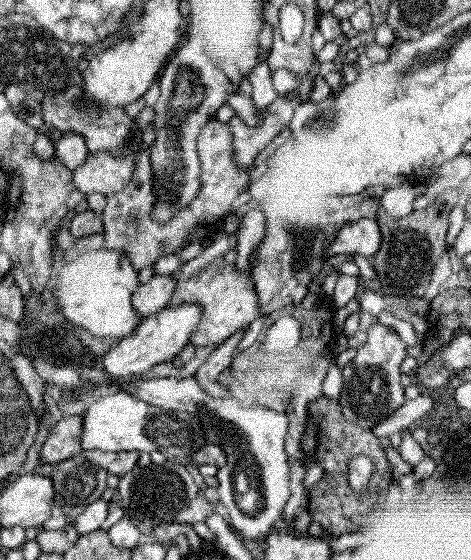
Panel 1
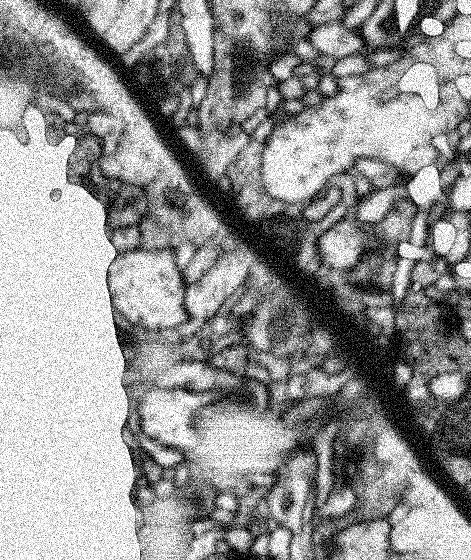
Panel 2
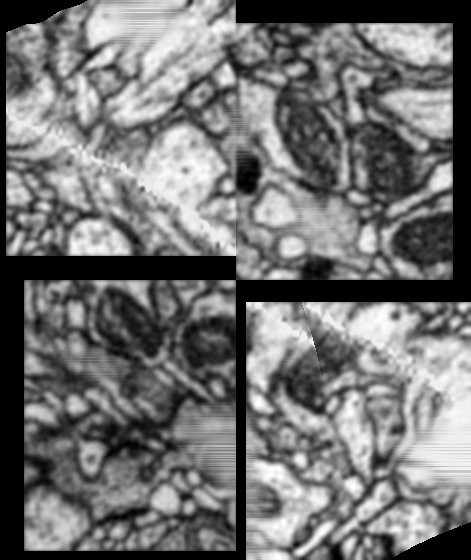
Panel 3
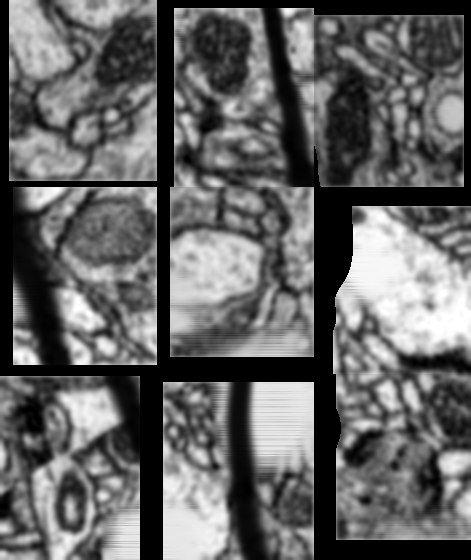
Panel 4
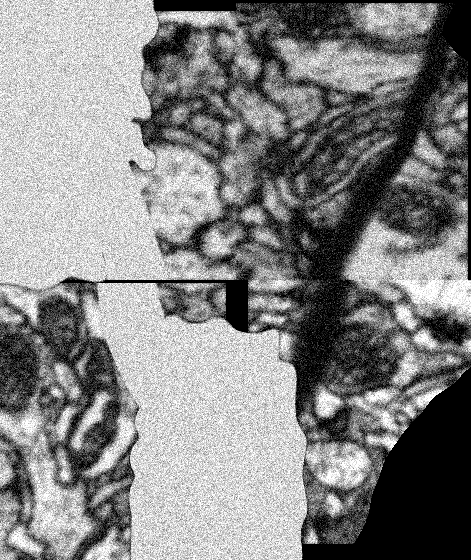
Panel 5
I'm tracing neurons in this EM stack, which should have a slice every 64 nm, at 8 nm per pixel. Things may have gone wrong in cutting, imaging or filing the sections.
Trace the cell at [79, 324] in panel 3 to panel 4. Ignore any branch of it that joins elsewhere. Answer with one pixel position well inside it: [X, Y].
[115, 484]

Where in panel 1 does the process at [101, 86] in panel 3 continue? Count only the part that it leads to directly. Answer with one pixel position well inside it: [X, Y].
[9, 301]

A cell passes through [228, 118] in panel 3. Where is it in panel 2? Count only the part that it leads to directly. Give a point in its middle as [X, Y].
[124, 240]

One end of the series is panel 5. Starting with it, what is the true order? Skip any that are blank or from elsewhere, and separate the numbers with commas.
5, 1, 4, 2, 3

